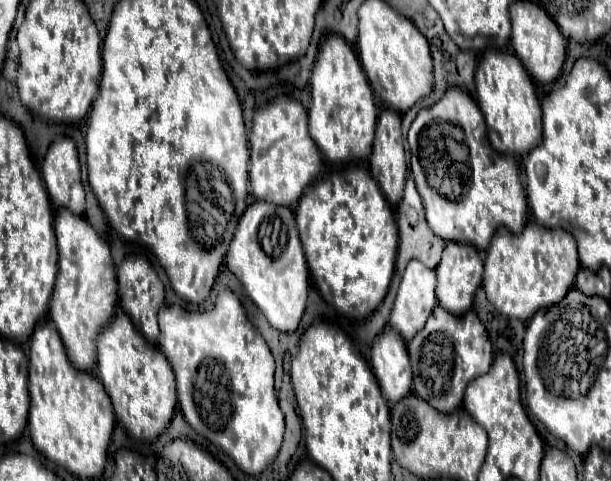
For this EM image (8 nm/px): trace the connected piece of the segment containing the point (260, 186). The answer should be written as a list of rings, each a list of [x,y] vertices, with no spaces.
[[[277,96],[255,110],[253,128],[249,134],[251,150],[251,192],[257,200],[267,200],[281,206],[295,204],[303,190],[317,178],[321,170],[321,154],[307,130],[307,110],[291,96]]]

